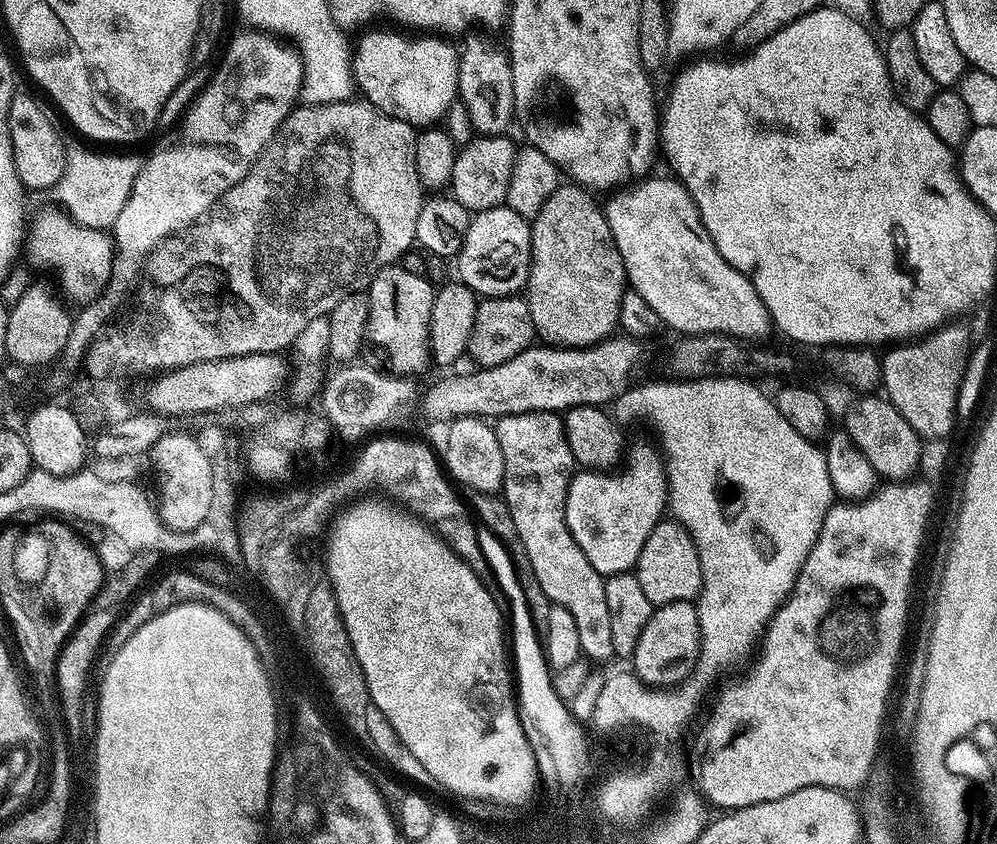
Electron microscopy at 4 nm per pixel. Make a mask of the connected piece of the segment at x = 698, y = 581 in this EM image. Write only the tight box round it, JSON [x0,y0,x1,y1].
[635,518,704,606]

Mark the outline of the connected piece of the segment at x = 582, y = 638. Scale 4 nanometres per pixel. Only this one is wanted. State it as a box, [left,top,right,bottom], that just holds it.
[495,412,614,661]

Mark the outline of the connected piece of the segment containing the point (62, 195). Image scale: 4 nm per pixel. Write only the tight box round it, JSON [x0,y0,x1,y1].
[54,148,141,229]

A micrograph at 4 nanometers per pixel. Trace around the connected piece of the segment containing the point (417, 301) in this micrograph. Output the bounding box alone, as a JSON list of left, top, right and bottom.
[366,266,434,378]

